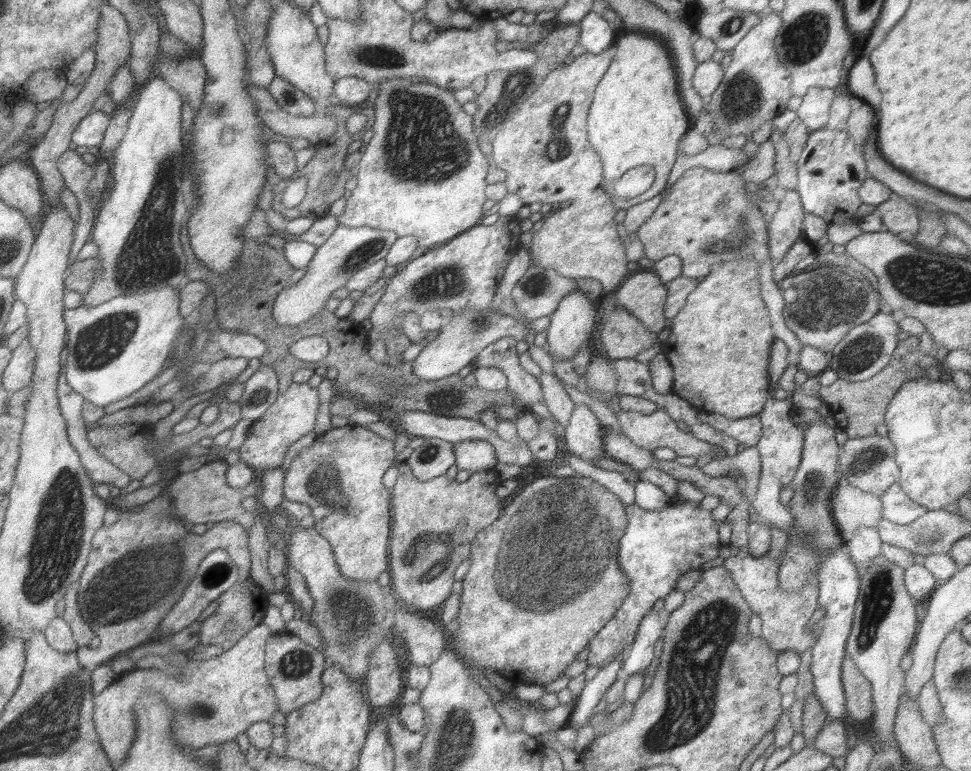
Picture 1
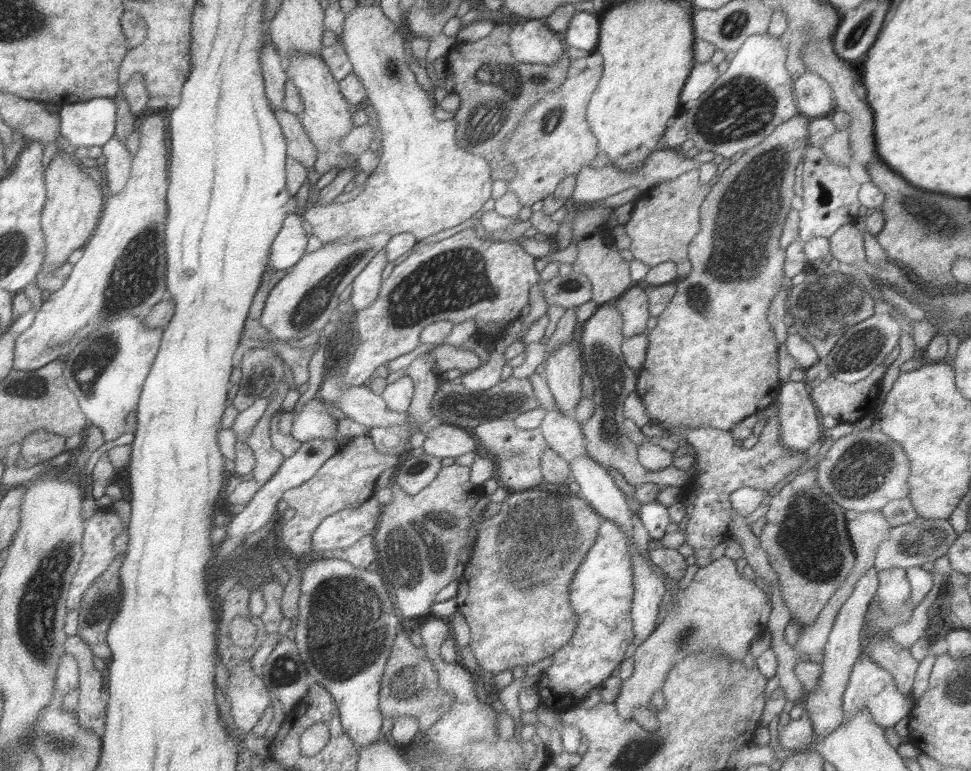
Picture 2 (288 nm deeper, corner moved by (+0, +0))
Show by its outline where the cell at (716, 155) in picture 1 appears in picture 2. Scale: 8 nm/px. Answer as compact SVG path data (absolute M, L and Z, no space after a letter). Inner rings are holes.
M659 148L657 152L649 154L649 158L645 160L645 166L643 166L643 168L639 170L639 174L635 174L635 176L625 174L623 170L619 170L619 168L615 168L615 166L611 166L611 164L605 164L605 162L603 162L603 166L597 166L597 168L583 166L583 168L579 170L579 174L575 176L573 196L571 196L571 198L573 198L577 204L581 204L581 206L589 206L589 204L601 202L603 198L609 198L609 196L613 196L613 194L617 194L617 192L621 192L621 190L625 190L625 188L637 188L639 194L643 194L643 192L647 192L647 190L651 190L651 188L655 188L655 186L659 186L659 184L665 184L665 182L669 182L669 180L675 180L677 176L683 176L683 172L689 172L689 170L699 170L699 172L701 172L701 178L703 178L703 184L709 182L711 176L715 176L717 164L713 164L713 162L701 164L701 162L695 162L695 160L691 158L691 154L687 154L689 158L687 158L685 154L687 154L687 152L683 152L681 148L673 148L673 150Z

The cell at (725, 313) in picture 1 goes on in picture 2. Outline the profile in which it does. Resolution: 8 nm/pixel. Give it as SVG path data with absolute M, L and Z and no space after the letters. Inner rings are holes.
M793 116L789 118L787 122L779 124L761 144L753 146L751 150L747 150L739 160L735 160L729 168L725 168L717 180L717 184L713 184L713 188L709 190L709 194L705 196L703 204L701 204L701 228L699 228L699 234L691 240L689 244L689 262L691 262L691 272L687 278L681 278L677 280L677 292L673 296L673 300L667 304L667 308L659 314L657 318L657 326L647 332L647 340L649 340L649 346L647 346L647 356L645 356L645 362L641 366L641 370L637 372L637 386L635 386L635 392L639 394L639 398L643 400L647 412L649 412L649 418L653 422L659 424L659 428L663 428L665 432L669 432L671 436L675 438L683 438L683 434L679 430L691 430L691 428L717 428L721 432L729 432L733 424L745 420L747 416L759 412L759 410L765 410L769 408L769 404L777 398L781 386L779 386L779 378L777 378L777 370L779 370L779 364L777 364L777 358L779 358L779 344L775 342L773 338L773 332L767 324L767 306L769 306L769 300L779 292L779 288L785 282L785 274L783 274L783 266L785 266L785 252L779 248L779 240L781 240L781 234L783 234L783 224L785 224L785 218L791 210L791 202L795 198L795 170L797 170L797 164L801 162L803 154L805 154L805 148L809 146L809 132L807 132L807 126L809 126L809 118L805 116Z

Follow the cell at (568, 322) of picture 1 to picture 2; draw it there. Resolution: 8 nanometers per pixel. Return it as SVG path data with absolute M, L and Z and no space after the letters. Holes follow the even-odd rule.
M571 340L555 348L549 356L545 356L543 376L547 386L555 398L559 412L565 416L573 416L575 406L583 398L581 394L581 378L585 374L583 350L581 344Z

